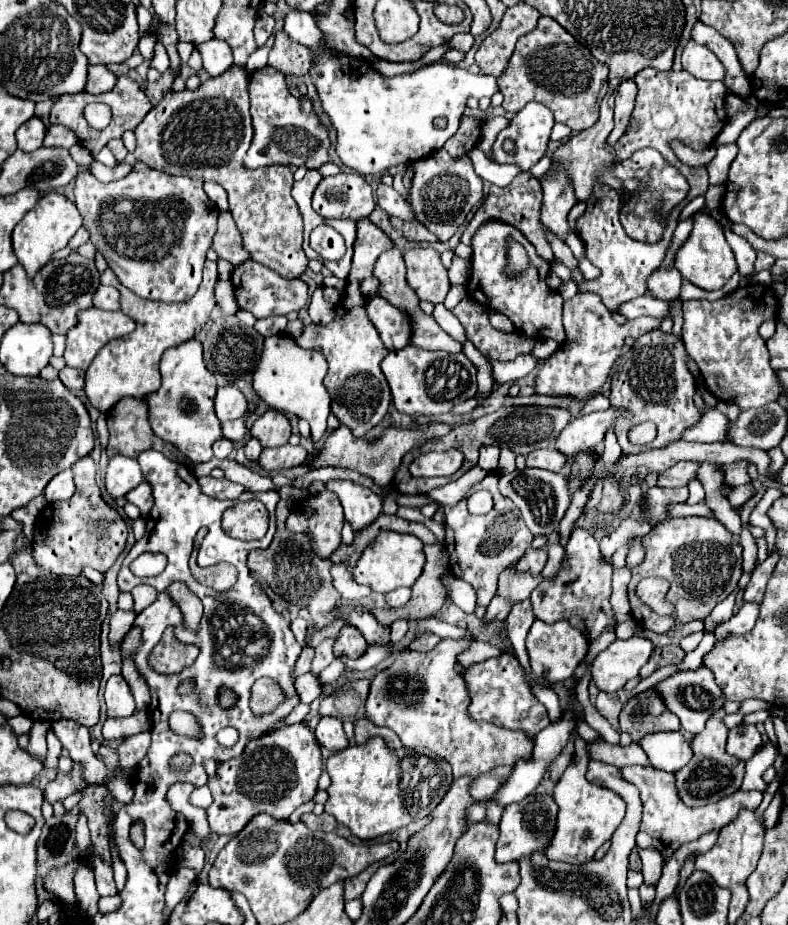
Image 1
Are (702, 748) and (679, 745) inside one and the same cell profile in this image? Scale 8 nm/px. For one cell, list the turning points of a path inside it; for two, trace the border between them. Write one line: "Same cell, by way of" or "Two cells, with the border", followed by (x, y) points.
Two cells, with the border (674, 775), (679, 770), (681, 770), (681, 768), (684, 768), (687, 764), (689, 764), (689, 762), (693, 759), (691, 738)

